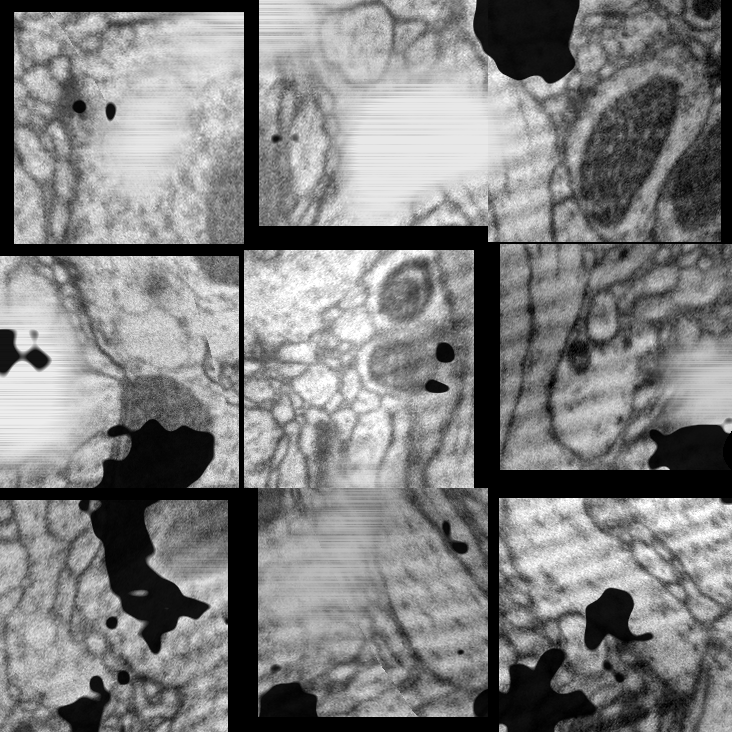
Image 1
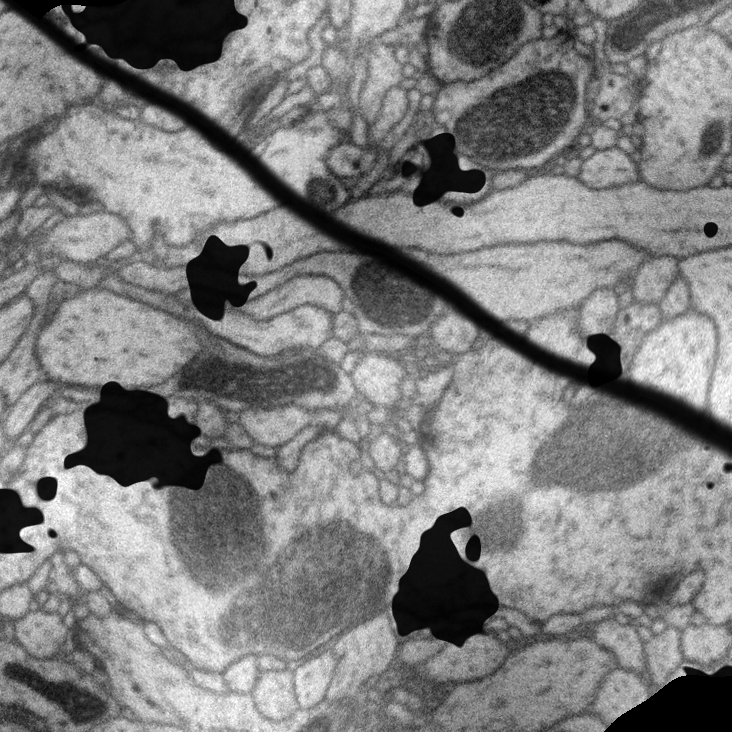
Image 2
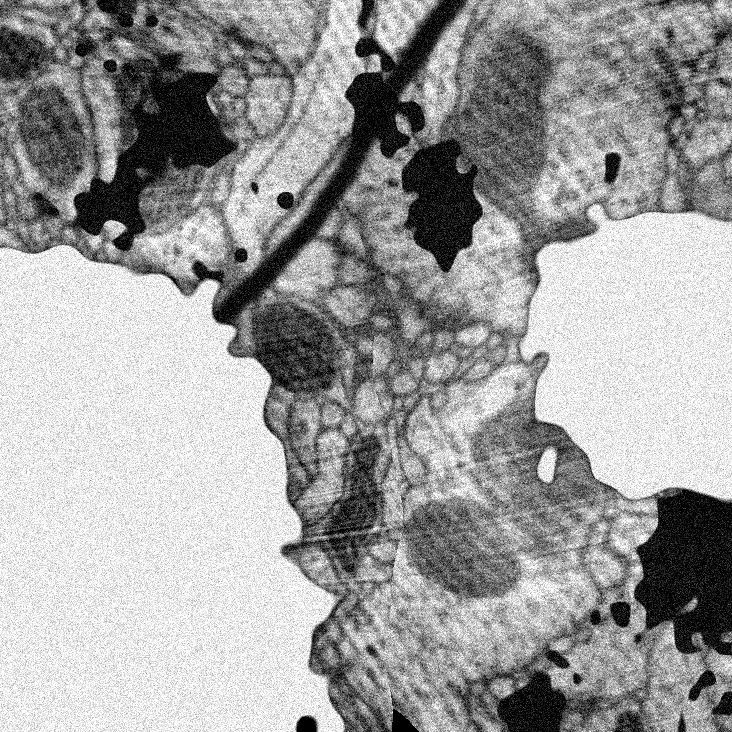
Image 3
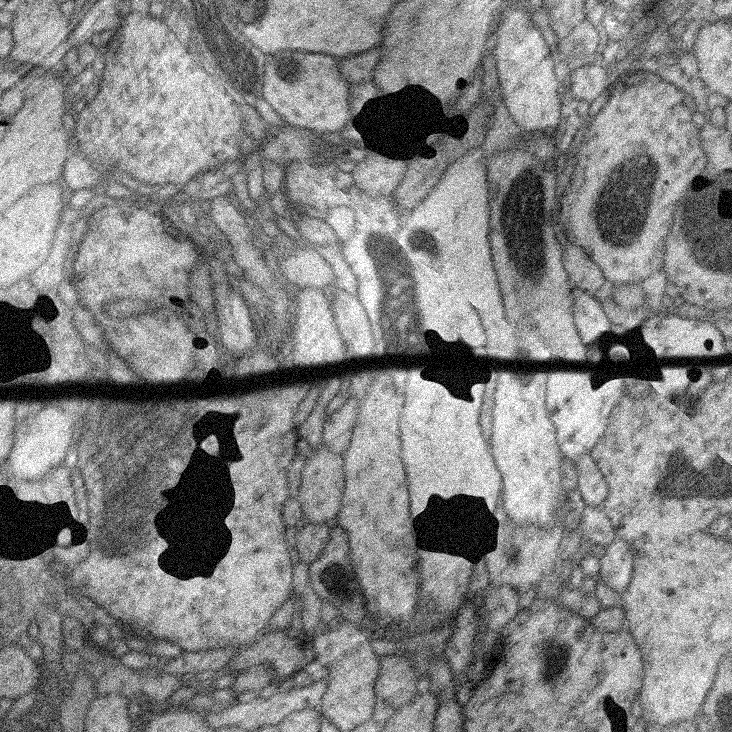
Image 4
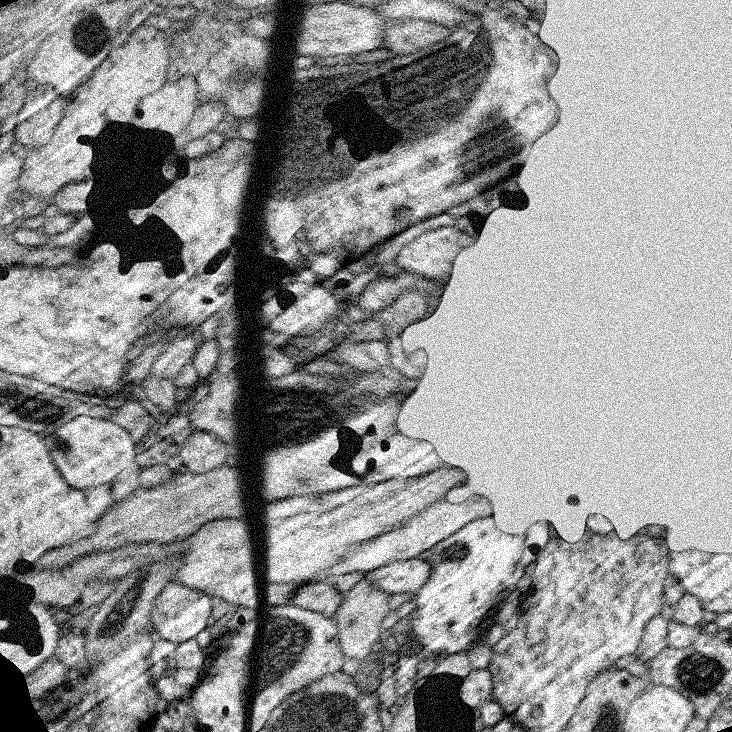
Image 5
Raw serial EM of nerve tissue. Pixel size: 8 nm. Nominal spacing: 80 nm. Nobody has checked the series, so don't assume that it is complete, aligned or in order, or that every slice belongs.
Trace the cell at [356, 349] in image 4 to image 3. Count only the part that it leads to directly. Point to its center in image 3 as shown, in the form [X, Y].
[350, 308]

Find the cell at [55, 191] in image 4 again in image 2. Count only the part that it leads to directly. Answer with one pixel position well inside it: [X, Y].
[474, 654]

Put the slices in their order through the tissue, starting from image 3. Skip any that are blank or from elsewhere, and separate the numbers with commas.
3, 2, 1, 5, 4

